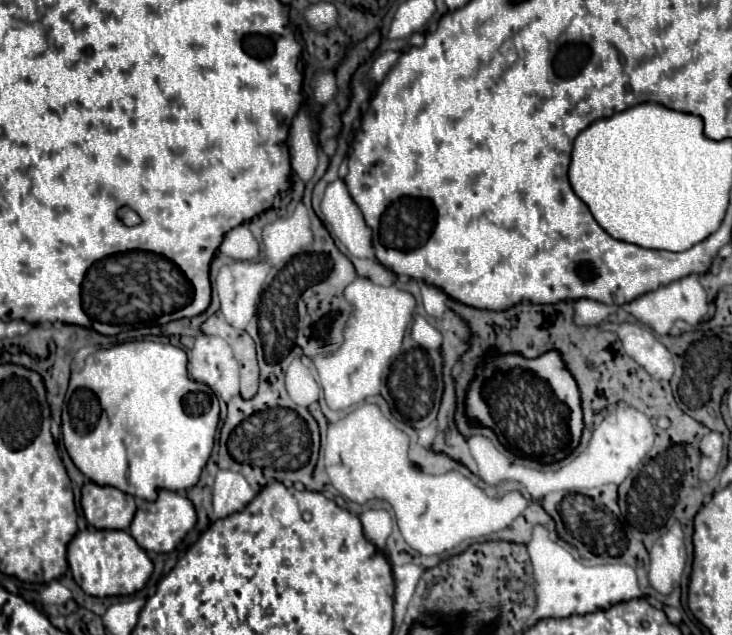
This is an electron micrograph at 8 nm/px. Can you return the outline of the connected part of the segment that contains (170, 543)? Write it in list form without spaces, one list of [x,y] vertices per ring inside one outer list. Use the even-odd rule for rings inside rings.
[[[158,489],[156,501],[140,501],[128,533],[134,537],[134,541],[142,549],[156,551],[156,553],[168,553],[186,537],[186,533],[194,525],[196,525],[196,511],[194,511],[192,501],[182,493]]]

